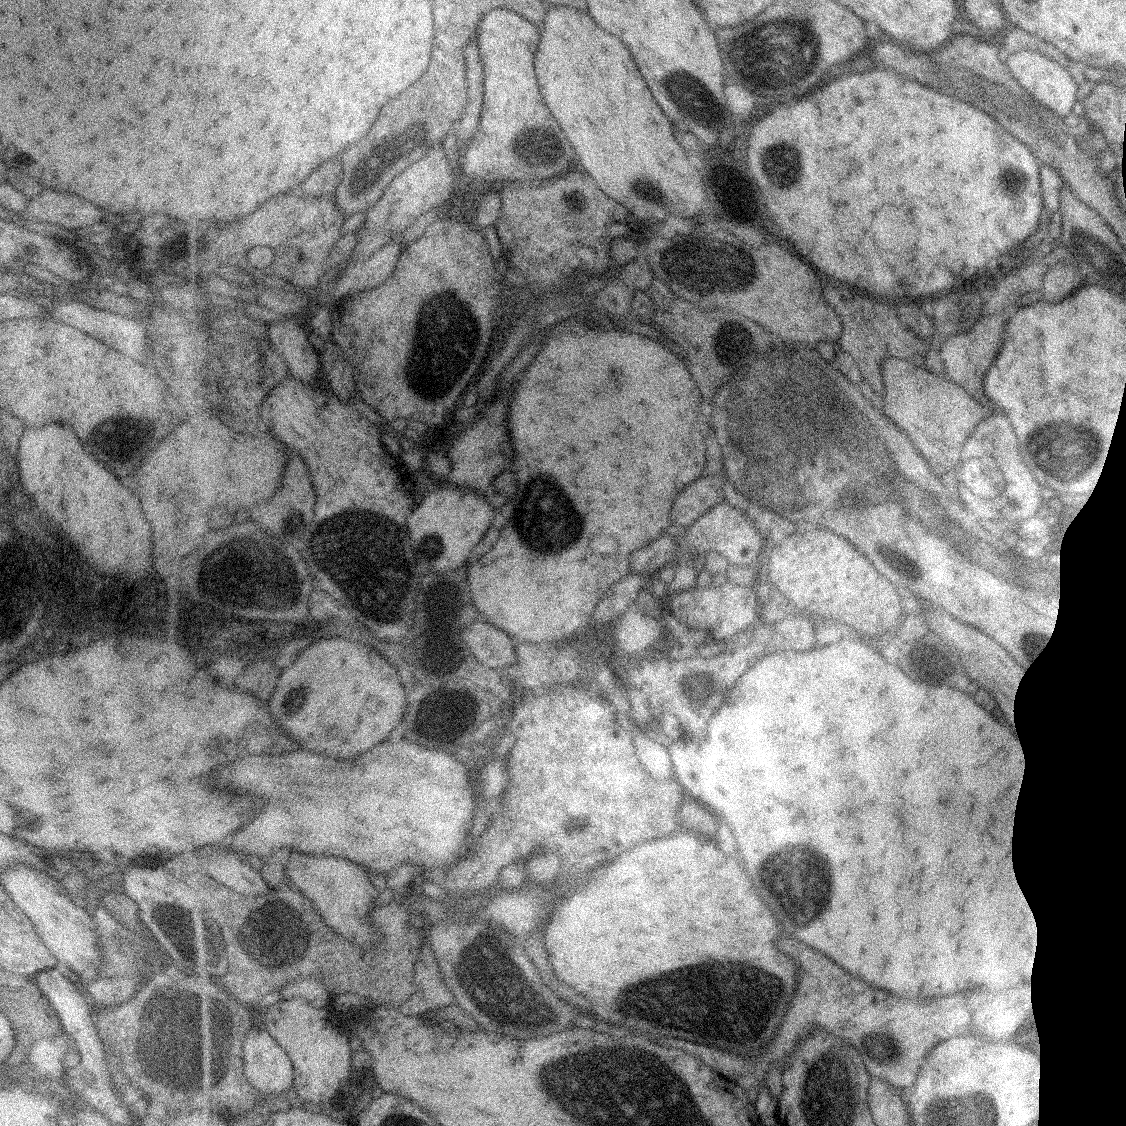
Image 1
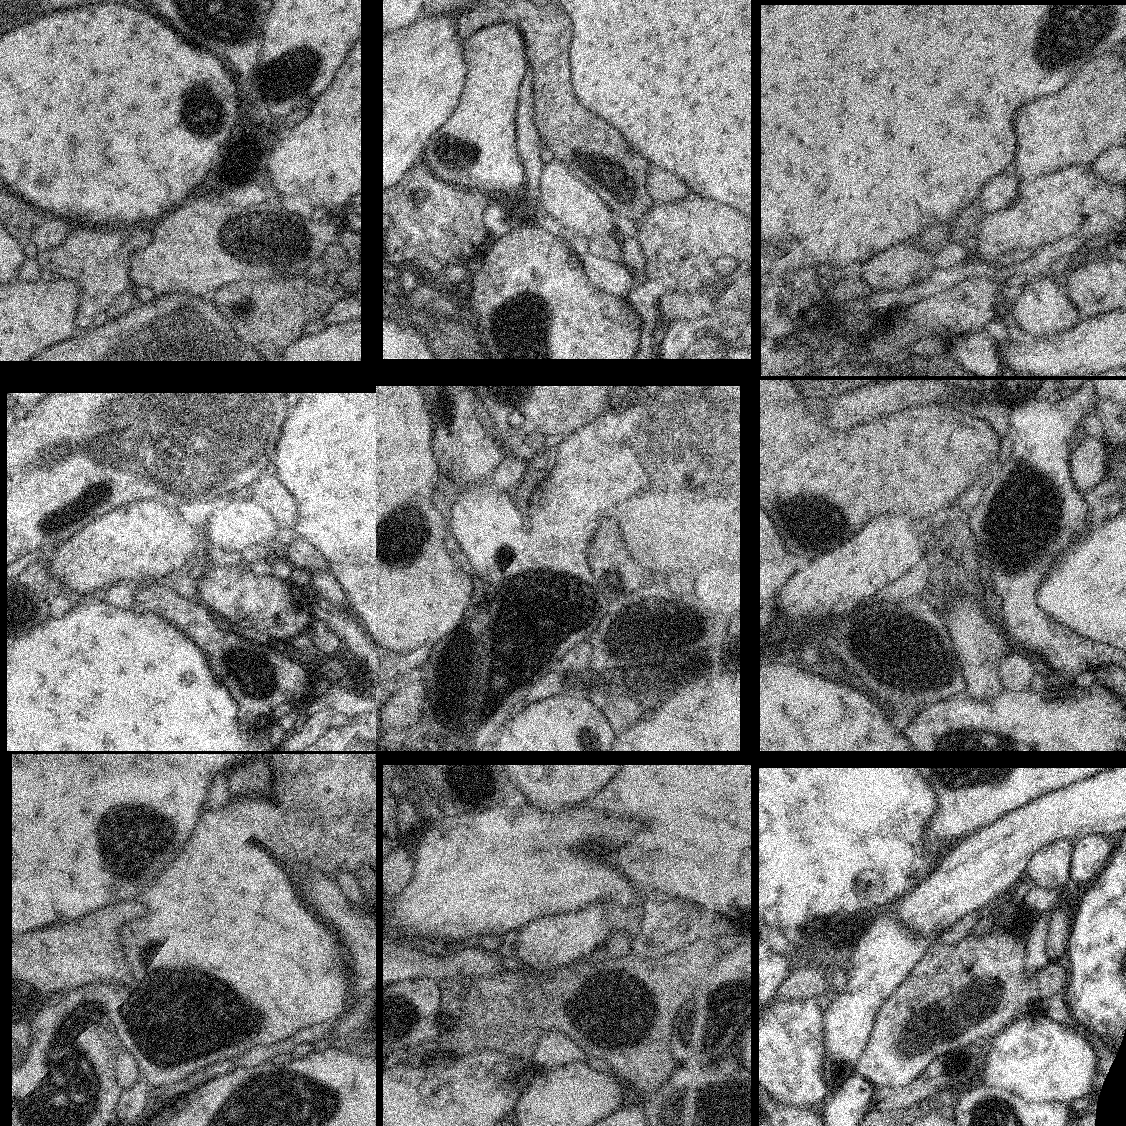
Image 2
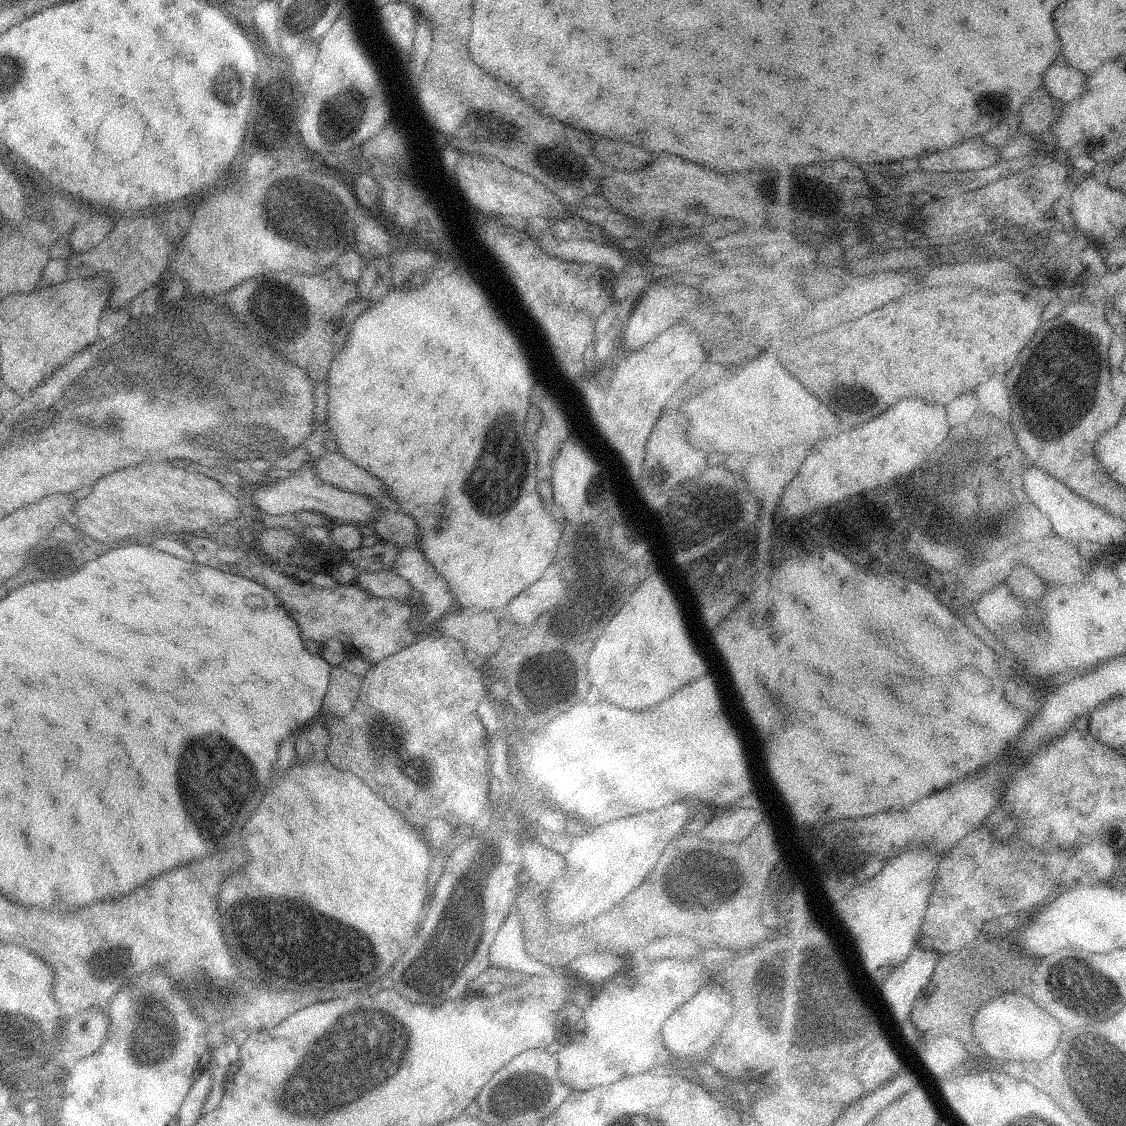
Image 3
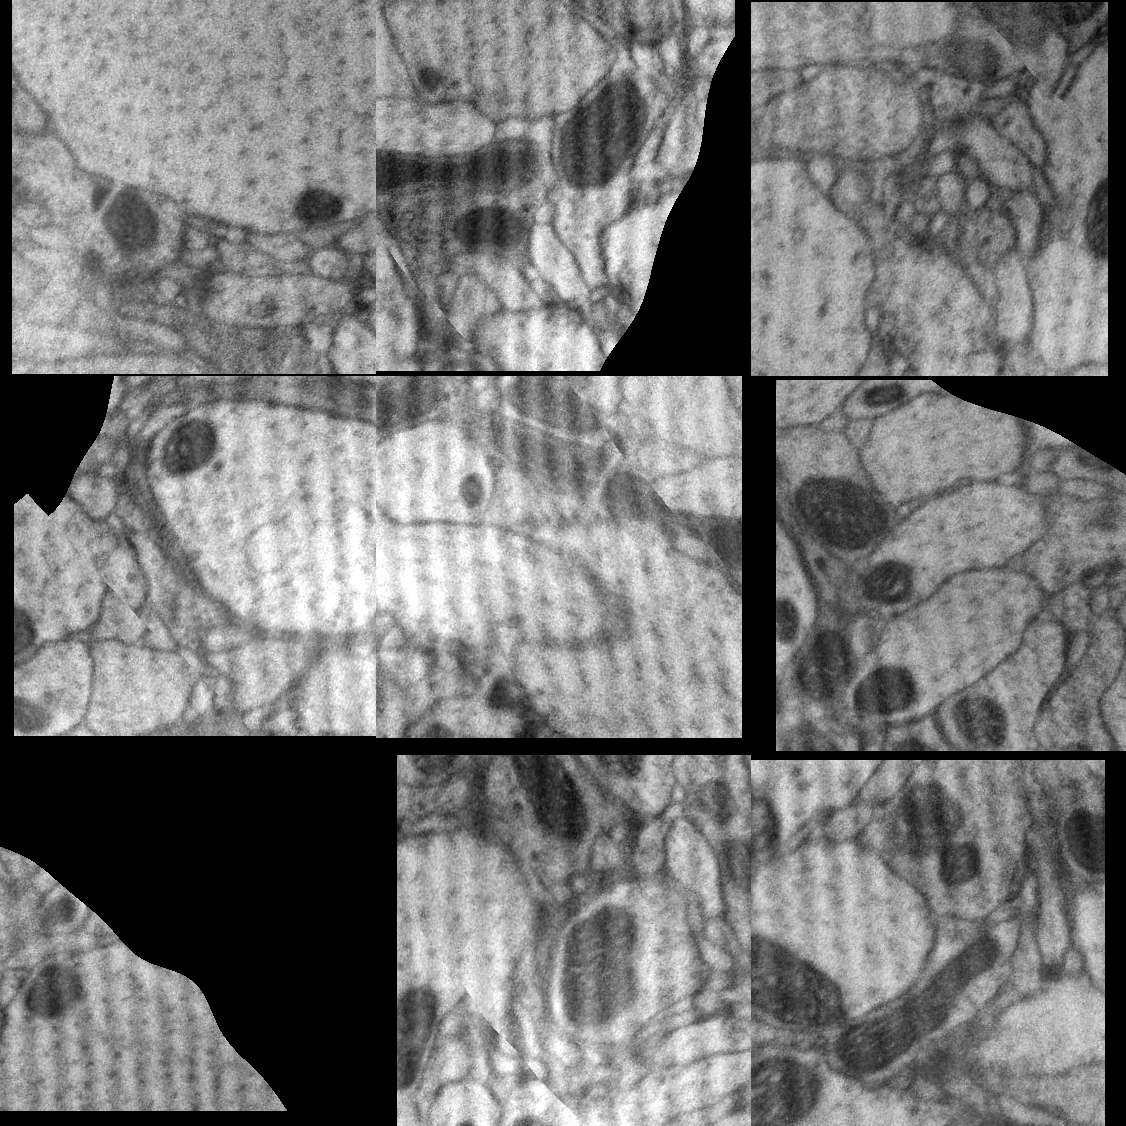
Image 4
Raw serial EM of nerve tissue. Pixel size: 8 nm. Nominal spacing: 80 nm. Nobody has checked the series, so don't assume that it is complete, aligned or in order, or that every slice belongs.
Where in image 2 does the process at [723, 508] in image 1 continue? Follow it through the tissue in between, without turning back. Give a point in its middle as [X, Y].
[241, 524]

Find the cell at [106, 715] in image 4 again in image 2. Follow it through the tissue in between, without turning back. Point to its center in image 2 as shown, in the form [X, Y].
[17, 320]

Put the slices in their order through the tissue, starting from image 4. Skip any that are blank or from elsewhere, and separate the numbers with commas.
4, 3, 1, 2

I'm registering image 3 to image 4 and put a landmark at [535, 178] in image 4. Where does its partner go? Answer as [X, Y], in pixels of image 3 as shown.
[1014, 447]

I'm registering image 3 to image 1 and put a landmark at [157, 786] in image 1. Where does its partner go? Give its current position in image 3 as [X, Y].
[771, 723]

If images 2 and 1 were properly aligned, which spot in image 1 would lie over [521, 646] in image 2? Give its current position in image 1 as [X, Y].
[383, 588]

